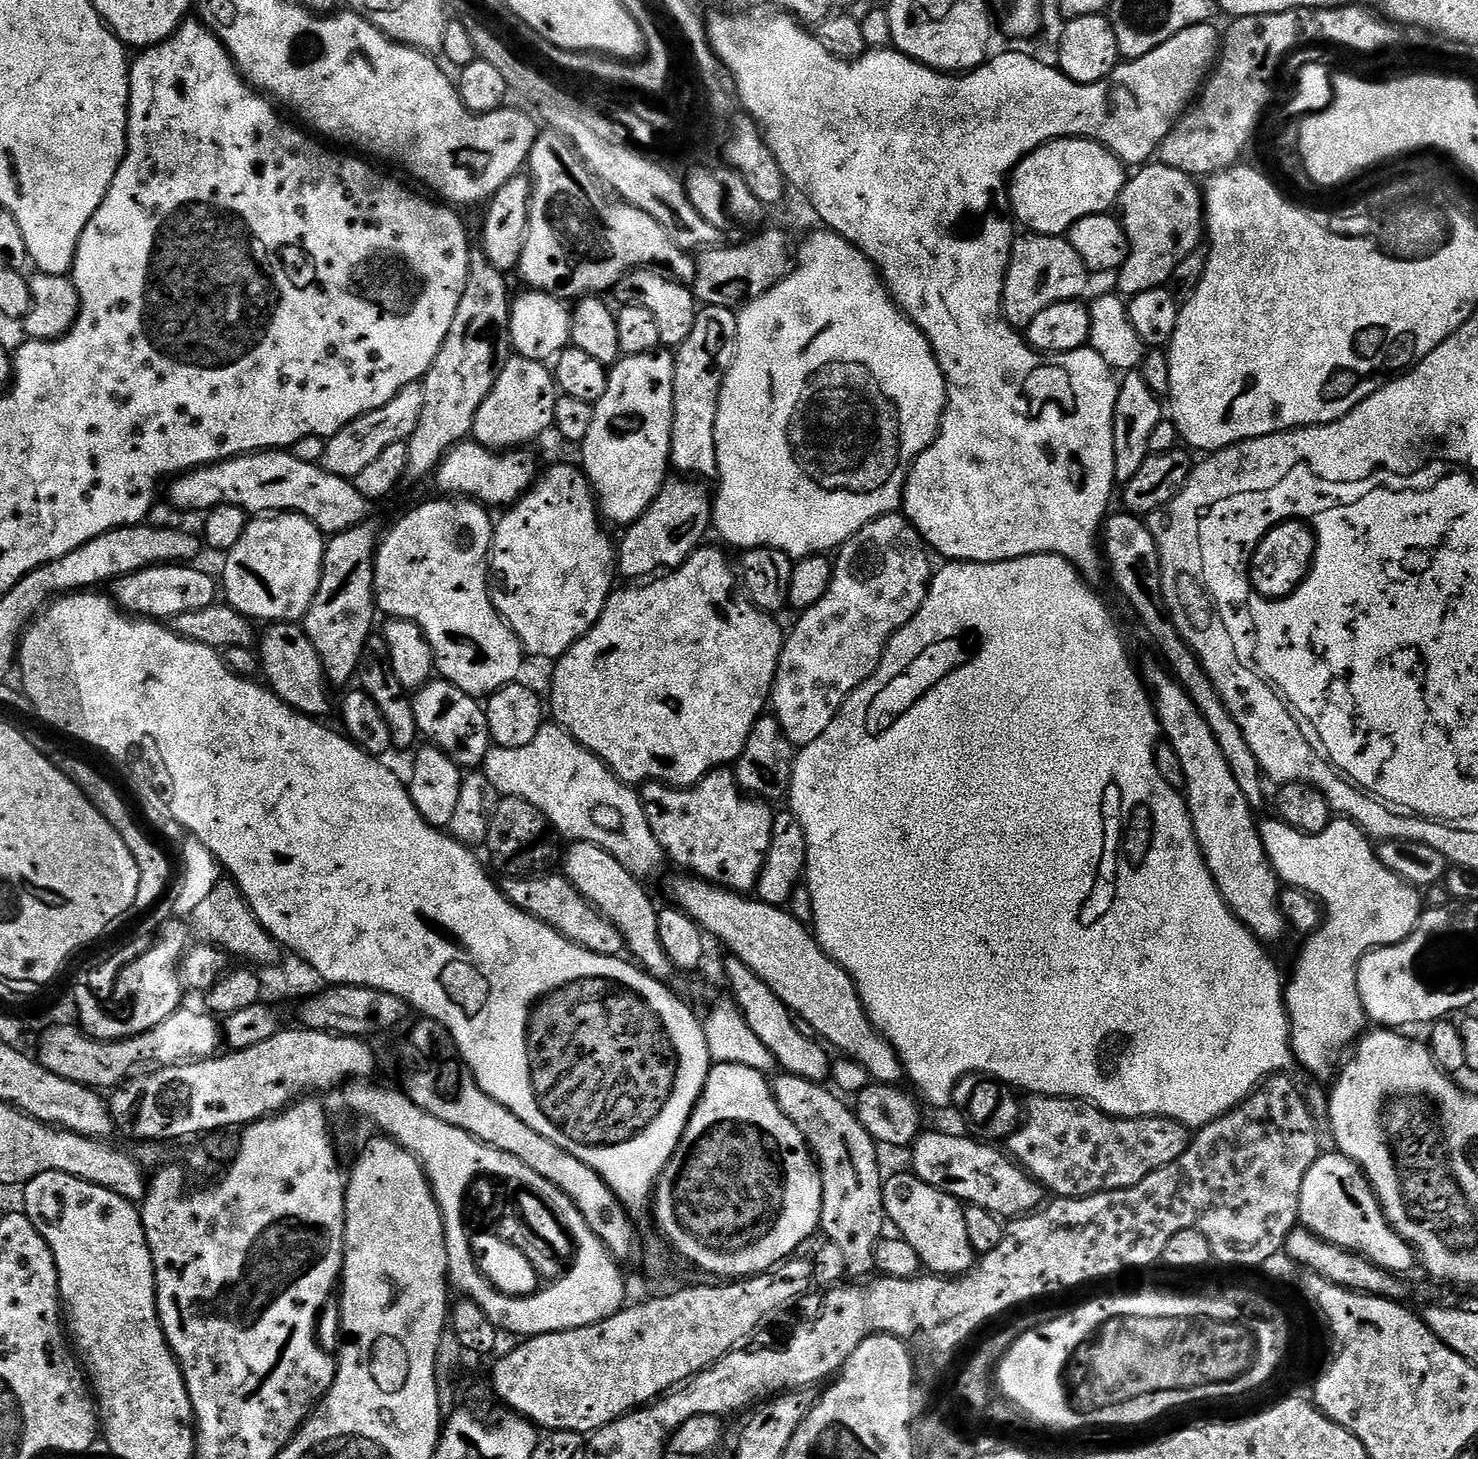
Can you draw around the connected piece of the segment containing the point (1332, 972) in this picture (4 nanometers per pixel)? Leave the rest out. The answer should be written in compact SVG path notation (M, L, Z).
M1279 818L1268 820L1265 824L1263 821L1259 829L1262 846L1272 863L1272 871L1287 887L1301 888L1316 897L1324 910L1324 923L1313 936L1303 941L1304 949L1296 960L1292 981L1289 979L1284 989L1284 1007L1288 1010L1288 1019L1292 1026L1292 1054L1295 1063L1301 1064L1310 1075L1328 1082L1333 1079L1345 1053L1366 1032L1364 1007L1358 994L1360 959L1374 948L1402 942L1416 931L1421 923L1422 896L1413 885L1407 884L1405 880L1398 878L1398 874L1382 866L1368 833L1347 818L1333 819L1326 826L1326 830L1313 836L1291 828Z

